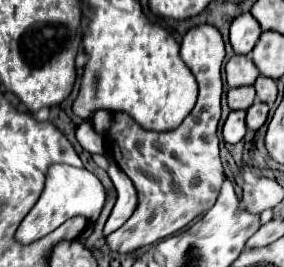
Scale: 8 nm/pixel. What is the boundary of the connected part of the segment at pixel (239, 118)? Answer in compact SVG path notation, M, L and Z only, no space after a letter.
M230 111L226 123L224 123L224 129L222 129L222 135L224 135L224 141L226 143L238 143L244 139L246 135L246 111Z

